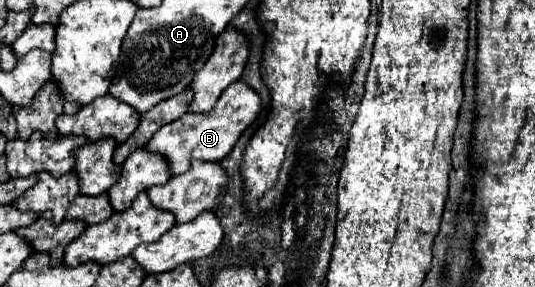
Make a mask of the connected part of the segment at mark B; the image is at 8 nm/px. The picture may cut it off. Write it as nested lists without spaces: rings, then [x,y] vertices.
[[[236,81],[232,83],[218,99],[212,113],[198,113],[192,117],[192,113],[186,113],[184,117],[164,125],[146,145],[146,151],[158,153],[168,161],[170,175],[180,175],[188,171],[190,159],[202,159],[202,161],[220,161],[224,159],[242,131],[258,117],[260,113],[260,97],[254,89],[246,87],[246,83]]]

